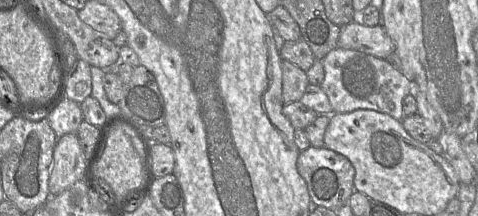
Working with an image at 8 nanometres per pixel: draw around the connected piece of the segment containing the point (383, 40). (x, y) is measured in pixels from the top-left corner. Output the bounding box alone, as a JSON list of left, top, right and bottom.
[337,21,395,59]

